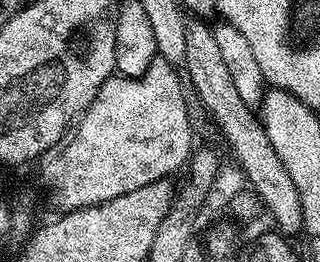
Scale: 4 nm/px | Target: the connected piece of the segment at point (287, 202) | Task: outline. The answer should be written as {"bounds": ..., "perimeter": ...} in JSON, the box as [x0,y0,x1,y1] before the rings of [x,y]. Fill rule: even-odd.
{"bounds":[182,17,304,237],"perimeter":[[[192,17],[187,20],[187,23],[185,25],[186,55],[182,64],[183,74],[186,76],[187,82],[190,84],[190,87],[190,82],[192,82],[192,87],[194,90],[196,90],[196,95],[198,98],[200,98],[201,105],[204,106],[206,110],[208,110],[208,115],[210,118],[213,119],[214,122],[216,122],[216,127],[218,130],[220,130],[221,137],[224,138],[226,142],[228,142],[228,147],[230,150],[232,150],[232,155],[234,158],[236,158],[237,165],[240,166],[242,170],[244,170],[244,175],[246,178],[248,178],[249,185],[247,186],[251,188],[251,190],[260,200],[263,210],[267,213],[269,211],[269,213],[272,214],[273,221],[281,227],[277,228],[279,228],[279,230],[283,232],[285,236],[292,237],[292,234],[294,234],[296,230],[299,232],[304,226],[304,221],[302,217],[302,201],[298,197],[298,189],[294,189],[294,181],[290,181],[290,173],[286,173],[286,165],[282,165],[282,160],[279,159],[278,153],[274,153],[274,145],[270,145],[270,137],[266,137],[266,129],[264,128],[263,123],[261,123],[260,121],[259,114],[257,114],[257,112],[253,110],[253,108],[248,107],[246,103],[242,101],[241,95],[237,92],[237,88],[235,88],[233,84],[233,78],[230,77],[229,70],[227,66],[225,66],[225,61],[223,61],[223,58],[221,56],[221,50],[218,49],[218,43],[215,40],[215,33],[213,31],[213,28],[209,25],[207,27],[207,25],[204,23],[207,22],[201,21],[199,18],[196,17]]]}

